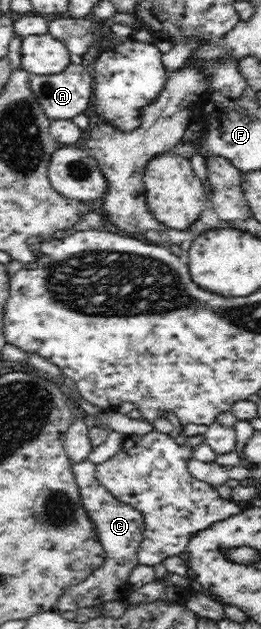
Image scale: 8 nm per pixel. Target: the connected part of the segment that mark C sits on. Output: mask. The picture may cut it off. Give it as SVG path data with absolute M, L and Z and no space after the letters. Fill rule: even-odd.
M83 460L72 464L72 470L78 485L80 495L89 518L95 524L97 540L105 550L105 561L99 569L95 569L81 583L71 585L59 597L55 609L58 611L77 611L81 607L102 607L105 601L125 602L128 594L133 590L129 582L131 571L139 565L136 557L138 547L144 537L144 515L129 504L117 500L108 489L105 489L95 472L96 464Z

